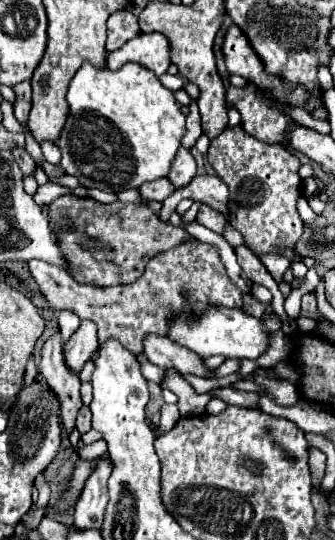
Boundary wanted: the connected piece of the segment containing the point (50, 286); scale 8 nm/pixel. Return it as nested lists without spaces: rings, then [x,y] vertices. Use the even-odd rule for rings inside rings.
[[[184,240],[176,248],[156,254],[146,264],[140,280],[128,286],[82,286],[72,280],[66,270],[52,266],[44,260],[30,260],[28,266],[40,286],[40,292],[46,296],[56,312],[68,308],[76,312],[80,320],[92,320],[98,326],[100,340],[106,340],[106,336],[114,336],[134,356],[142,354],[142,340],[148,334],[168,336],[168,322],[176,320],[184,312],[192,316],[202,316],[208,306],[244,310],[244,292],[230,280],[218,248],[200,240]],[[184,300],[188,302],[188,306],[184,306]]]

